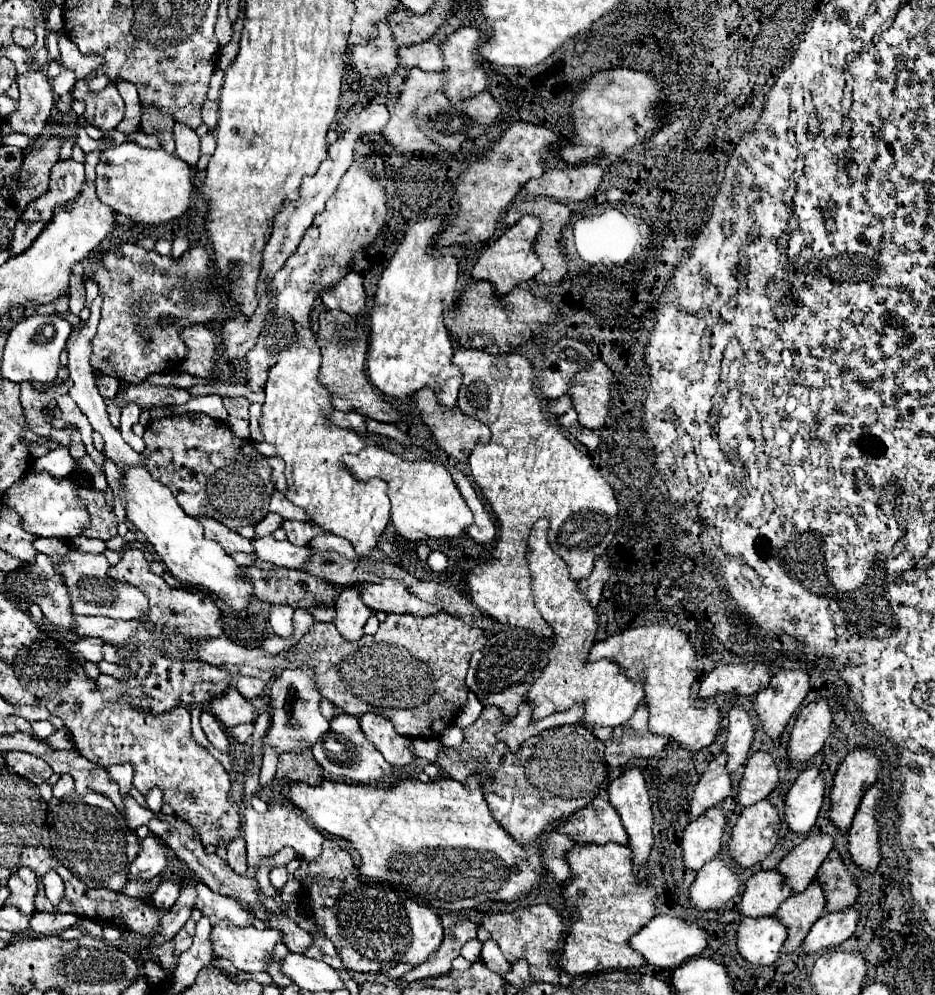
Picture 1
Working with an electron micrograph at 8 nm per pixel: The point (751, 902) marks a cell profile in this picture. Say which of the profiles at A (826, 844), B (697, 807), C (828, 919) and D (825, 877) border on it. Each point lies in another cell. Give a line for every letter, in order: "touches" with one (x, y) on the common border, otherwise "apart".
A: touches (786, 878)
B: apart
C: apart
D: apart

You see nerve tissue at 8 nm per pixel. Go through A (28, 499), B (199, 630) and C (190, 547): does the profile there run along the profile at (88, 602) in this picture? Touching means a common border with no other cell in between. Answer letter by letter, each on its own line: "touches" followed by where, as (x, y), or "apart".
A: touches (54, 537)
B: touches (134, 586)
C: apart

